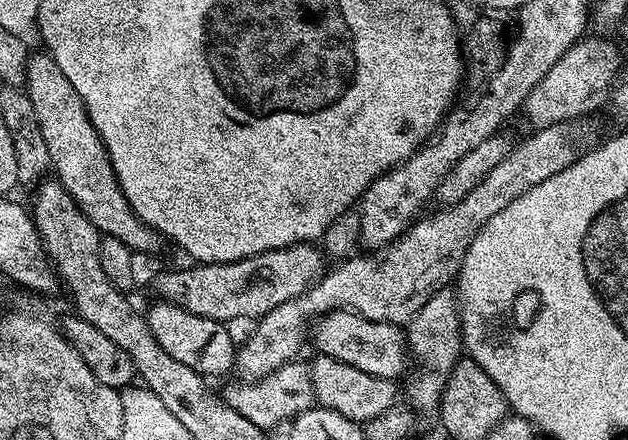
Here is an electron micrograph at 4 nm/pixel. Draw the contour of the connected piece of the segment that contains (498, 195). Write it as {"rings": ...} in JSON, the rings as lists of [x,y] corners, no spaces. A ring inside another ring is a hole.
{"rings":[[[567,122],[531,131],[527,140],[519,144],[517,141],[511,147],[508,158],[498,163],[484,177],[484,182],[468,194],[468,198],[439,207],[439,212],[431,216],[423,215],[385,248],[367,251],[367,256],[355,254],[349,260],[337,263],[307,292],[288,302],[280,302],[276,310],[264,314],[253,325],[254,333],[243,344],[241,341],[237,349],[237,371],[242,371],[246,378],[261,378],[289,364],[302,348],[302,323],[333,312],[335,308],[358,312],[376,322],[408,325],[428,298],[457,277],[464,254],[468,254],[468,246],[472,246],[472,238],[476,238],[484,222],[500,214],[504,206],[516,202],[524,190],[532,190],[532,186],[540,186],[544,178],[552,178],[552,174],[560,174],[560,170],[572,166],[572,162],[579,160],[587,151],[591,143],[589,132],[586,122]]]}

